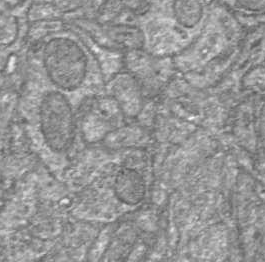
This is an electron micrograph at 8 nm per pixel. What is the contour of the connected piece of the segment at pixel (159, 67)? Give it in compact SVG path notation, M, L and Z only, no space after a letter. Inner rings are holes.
M142 49L124 50L124 68L140 84L146 98L157 99L162 89L177 75L173 56L155 57Z

